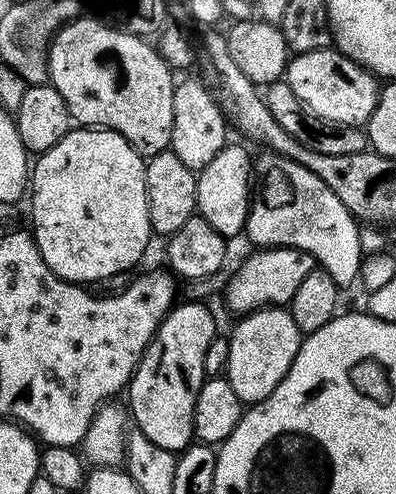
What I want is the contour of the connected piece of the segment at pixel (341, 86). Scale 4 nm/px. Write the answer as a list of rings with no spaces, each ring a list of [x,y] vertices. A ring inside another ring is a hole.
[[[335,47],[295,54],[288,62],[286,80],[309,114],[334,125],[367,126],[380,97],[377,78]]]

